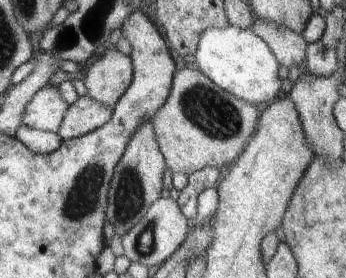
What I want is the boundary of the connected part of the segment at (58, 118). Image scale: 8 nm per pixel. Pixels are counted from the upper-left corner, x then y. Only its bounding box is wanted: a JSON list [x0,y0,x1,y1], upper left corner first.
[21,85,69,134]

